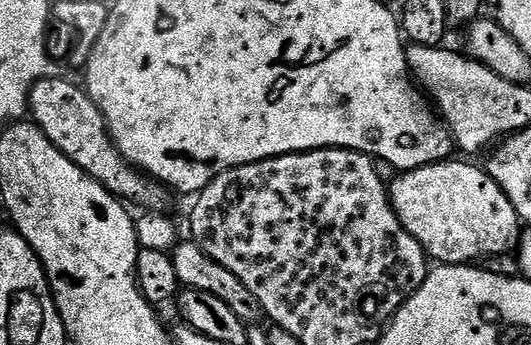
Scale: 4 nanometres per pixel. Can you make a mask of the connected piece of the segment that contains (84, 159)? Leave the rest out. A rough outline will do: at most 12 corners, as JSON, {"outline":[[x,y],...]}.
{"outline":[[42,77],[32,124],[108,193],[164,210],[164,182],[121,154],[78,82]]}

